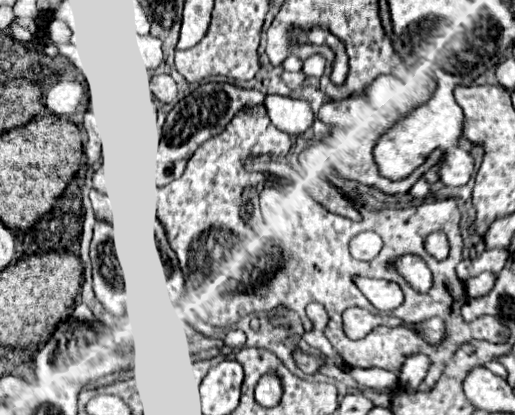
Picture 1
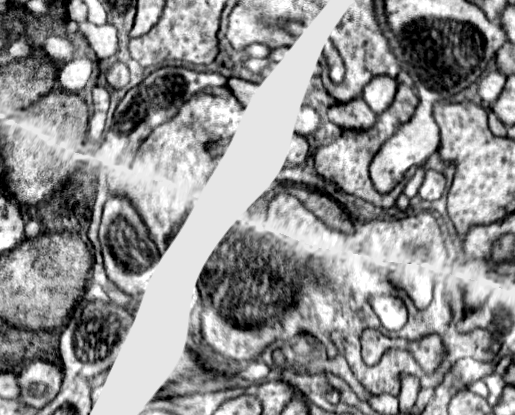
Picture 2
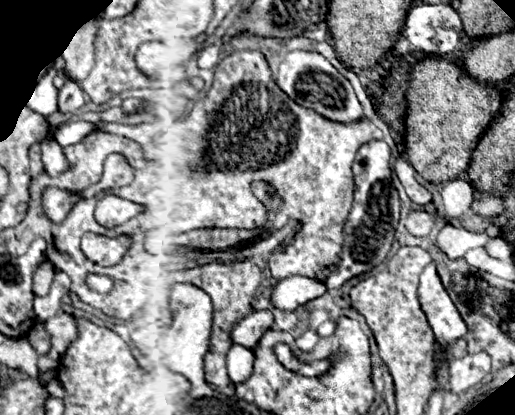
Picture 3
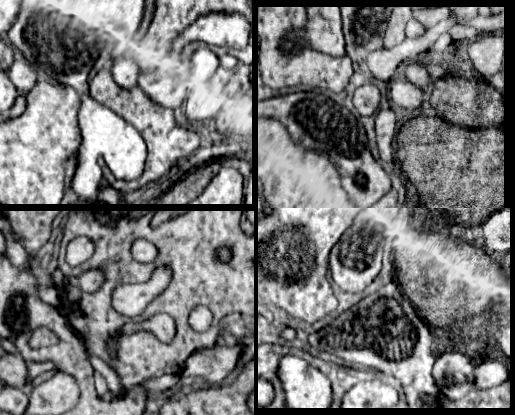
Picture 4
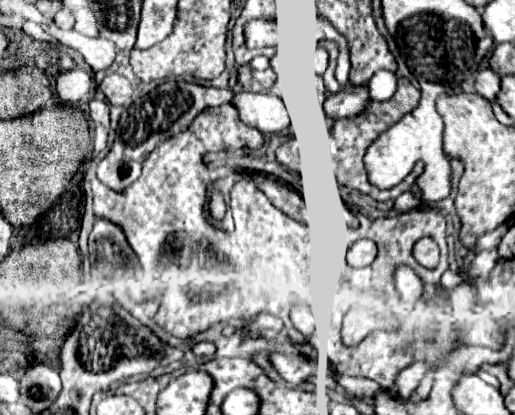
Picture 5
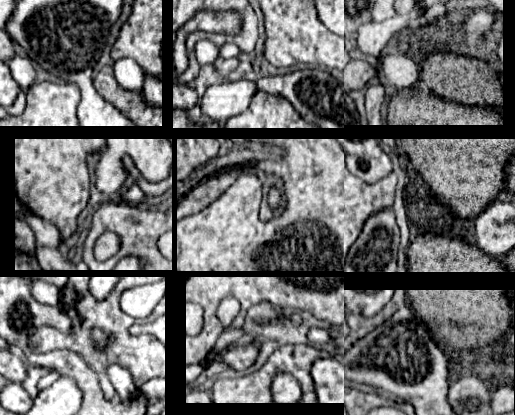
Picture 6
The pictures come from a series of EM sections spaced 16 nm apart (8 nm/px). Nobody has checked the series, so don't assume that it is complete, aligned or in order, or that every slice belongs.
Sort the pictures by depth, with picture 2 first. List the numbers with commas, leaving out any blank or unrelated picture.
2, 3, 1, 6, 5, 4

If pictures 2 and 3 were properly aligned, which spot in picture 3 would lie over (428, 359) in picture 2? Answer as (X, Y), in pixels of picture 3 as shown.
(53, 197)

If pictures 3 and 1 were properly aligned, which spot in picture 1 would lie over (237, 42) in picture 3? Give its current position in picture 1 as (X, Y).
(206, 332)

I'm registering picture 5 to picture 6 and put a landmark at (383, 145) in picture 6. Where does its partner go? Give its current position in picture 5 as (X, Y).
(105, 152)

